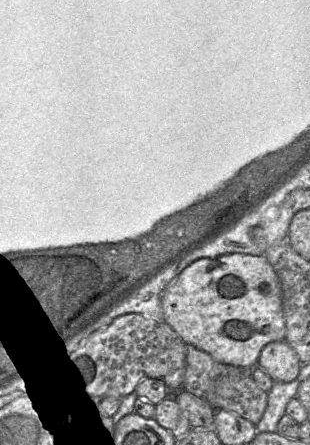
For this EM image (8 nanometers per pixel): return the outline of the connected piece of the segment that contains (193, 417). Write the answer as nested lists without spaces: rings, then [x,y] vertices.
[[[179,391],[169,395],[173,397],[187,416],[191,429],[214,429],[216,410],[204,399],[187,391]]]

